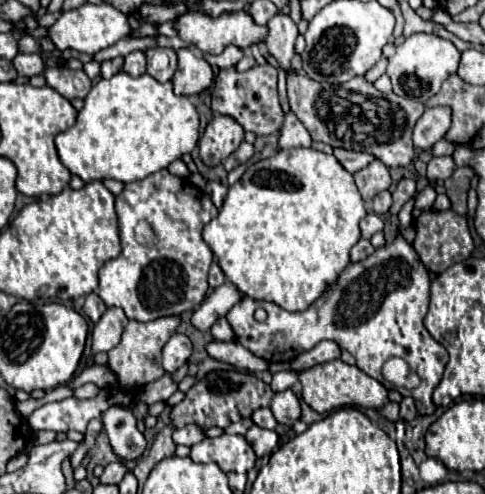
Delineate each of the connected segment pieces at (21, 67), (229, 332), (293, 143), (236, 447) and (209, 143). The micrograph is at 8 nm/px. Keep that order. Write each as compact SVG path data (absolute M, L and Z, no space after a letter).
M19 52L19 54L13 58L13 64L15 64L19 76L27 76L27 78L37 76L37 74L41 74L41 72L45 70L43 60L41 60L39 54L25 54L25 52Z
M219 318L219 322L215 322L215 326L211 326L211 334L213 334L213 338L219 340L219 342L229 342L229 340L235 338L233 328L229 326L227 318Z
M287 112L287 114L285 114L285 120L283 120L283 126L281 126L279 142L277 142L279 150L297 148L297 146L309 148L311 142L313 142L313 140L311 140L307 128L303 126L303 122L301 122L293 112Z
M221 434L219 438L205 438L191 446L189 458L193 462L215 462L223 472L247 472L255 466L255 452L243 436Z
M213 116L199 140L199 158L205 166L221 164L243 142L243 128L227 116Z

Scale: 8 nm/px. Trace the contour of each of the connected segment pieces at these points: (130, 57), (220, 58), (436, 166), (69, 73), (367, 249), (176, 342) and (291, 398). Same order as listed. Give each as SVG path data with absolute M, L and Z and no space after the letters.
M131 52L125 56L123 72L127 72L129 76L141 76L145 72L145 66L147 66L145 54L143 52Z
M227 46L221 54L211 54L211 52L205 52L203 58L215 66L215 68L229 68L229 66L235 66L241 58L243 58L243 48L237 48L237 46Z
M441 156L441 158L433 158L427 164L427 176L431 180L447 180L453 174L453 158L451 156Z
M67 66L47 68L45 78L47 78L47 84L67 100L85 98L91 90L91 80L83 70L71 70Z
M361 238L353 248L351 248L351 262L359 262L359 260L363 260L363 258L367 258L367 256L371 256L375 252L375 248L373 248L373 244L369 242L369 240L365 240L365 238Z
M173 334L163 346L163 368L165 372L175 372L191 356L191 340L185 334Z
M283 390L277 392L271 400L271 412L275 416L275 420L279 424L291 426L295 420L299 420L301 416L301 406L299 406L299 398L291 392L291 390Z

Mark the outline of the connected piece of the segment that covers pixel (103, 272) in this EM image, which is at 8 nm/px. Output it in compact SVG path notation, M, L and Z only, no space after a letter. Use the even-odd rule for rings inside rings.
M159 170L139 182L127 184L125 190L117 196L115 208L119 216L123 252L117 258L105 262L103 268L99 270L97 294L105 302L105 306L119 306L125 310L129 320L137 320L137 322L149 322L163 316L183 314L199 306L209 290L207 274L213 260L211 248L201 238L203 226L217 214L217 208L211 202L209 194L195 188L185 178L173 176L167 170ZM137 236L145 236L147 244L139 242Z

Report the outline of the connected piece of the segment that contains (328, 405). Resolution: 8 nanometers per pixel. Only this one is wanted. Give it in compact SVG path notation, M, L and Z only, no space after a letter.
M341 360L317 364L313 368L305 368L297 372L297 378L303 386L303 400L315 410L315 412L329 412L341 406L359 406L359 408L383 408L387 400L387 390L381 386L375 378L363 374L357 366L349 366Z

